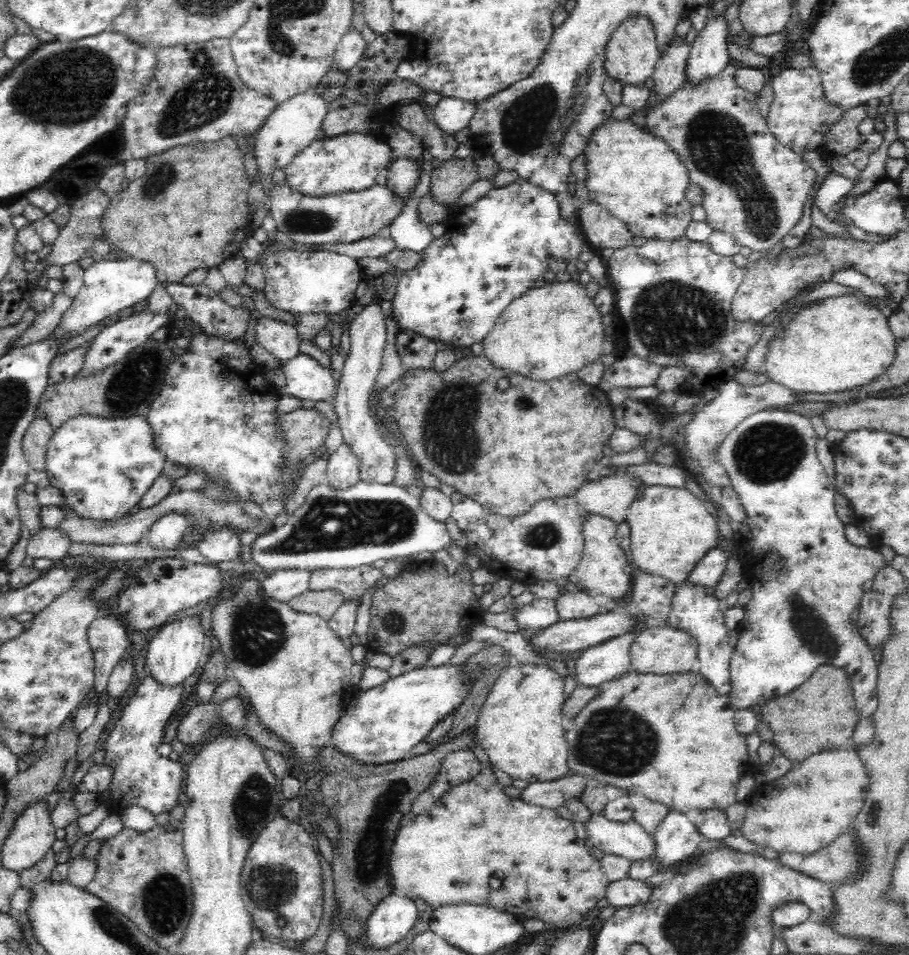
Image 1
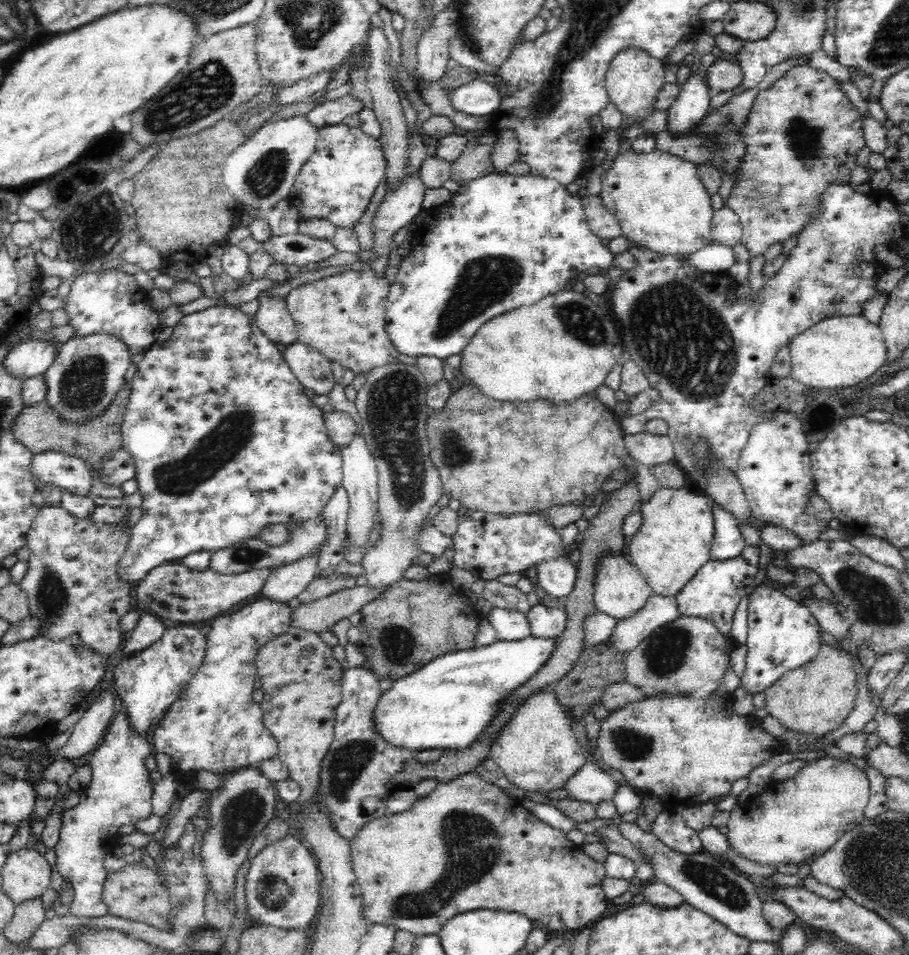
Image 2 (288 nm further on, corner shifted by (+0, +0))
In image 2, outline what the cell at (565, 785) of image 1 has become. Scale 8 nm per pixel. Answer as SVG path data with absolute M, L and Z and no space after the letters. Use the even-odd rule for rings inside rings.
M586 762L566 782L564 788L572 794L572 800L582 800L582 802L590 802L590 804L598 806L600 802L614 800L614 794L616 794L618 786L620 784L614 782L614 778L610 774L606 774L596 764L588 764Z

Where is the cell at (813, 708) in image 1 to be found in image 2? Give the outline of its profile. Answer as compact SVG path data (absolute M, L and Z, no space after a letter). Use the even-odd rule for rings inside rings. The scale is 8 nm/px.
M822 644L822 652L794 672L786 672L778 684L766 688L766 710L770 716L780 720L782 728L794 734L810 734L816 740L824 740L828 734L836 732L846 718L854 712L858 690L856 690L856 670L846 650Z

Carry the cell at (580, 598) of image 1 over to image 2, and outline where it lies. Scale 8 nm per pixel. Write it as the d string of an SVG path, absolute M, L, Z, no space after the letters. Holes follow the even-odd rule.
M538 602L534 608L530 608L526 620L532 638L562 638L562 634L566 632L566 624L570 622L570 616L566 614L566 610L548 608Z

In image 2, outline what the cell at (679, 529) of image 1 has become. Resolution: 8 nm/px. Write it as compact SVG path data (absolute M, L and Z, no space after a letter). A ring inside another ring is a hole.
M658 488L648 502L640 502L638 510L642 514L642 526L634 538L628 542L628 560L642 572L654 596L676 598L676 594L690 582L696 572L708 564L716 518L708 496L692 494L690 488Z

